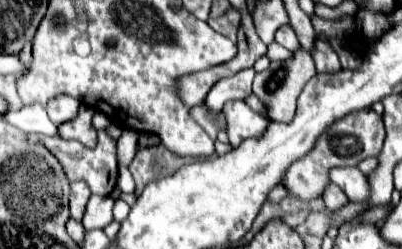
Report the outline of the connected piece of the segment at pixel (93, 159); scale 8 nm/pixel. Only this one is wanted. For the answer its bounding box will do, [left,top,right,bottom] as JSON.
[27,129,117,195]

